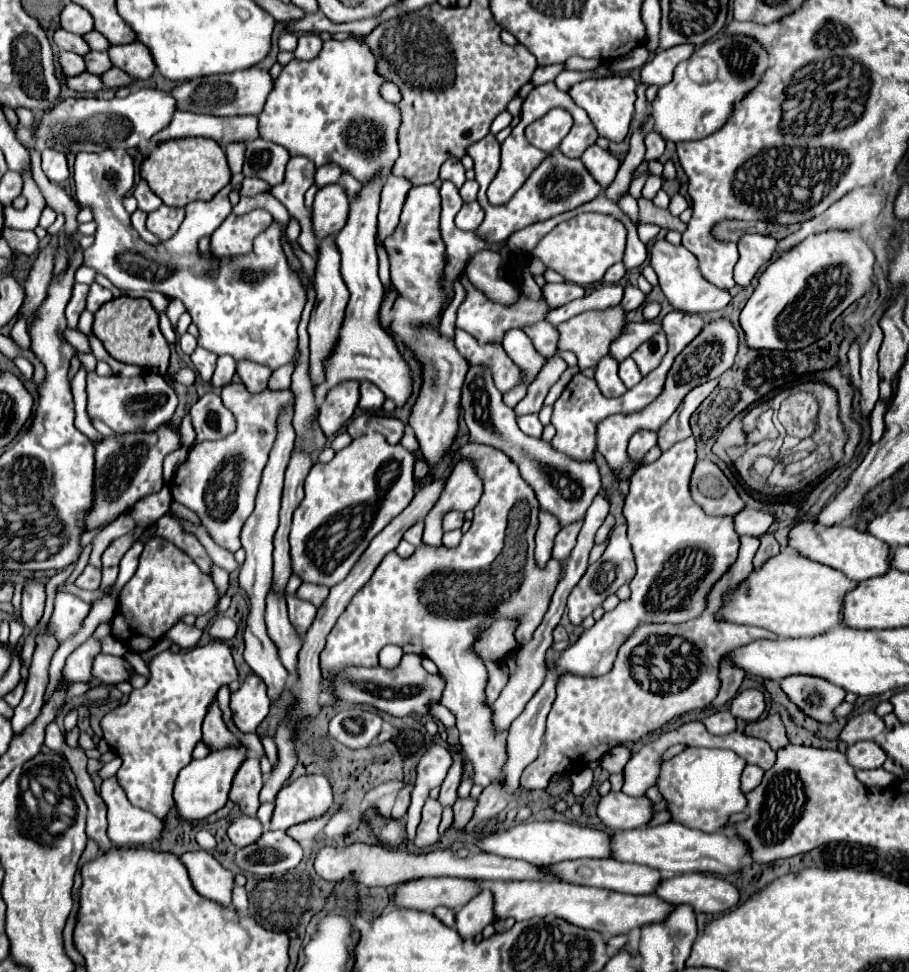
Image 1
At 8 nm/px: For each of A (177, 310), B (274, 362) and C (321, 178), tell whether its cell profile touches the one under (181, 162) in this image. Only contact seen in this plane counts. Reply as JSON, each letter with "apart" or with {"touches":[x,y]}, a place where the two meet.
{"A":"apart","B":{"touches":[208,199]},"C":"apart"}

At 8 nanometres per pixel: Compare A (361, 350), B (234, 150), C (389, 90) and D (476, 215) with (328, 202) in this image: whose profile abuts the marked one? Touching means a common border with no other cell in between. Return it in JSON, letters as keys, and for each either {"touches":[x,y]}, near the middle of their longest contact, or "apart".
{"A":{"touches":[346,219]},"B":"apart","C":"apart","D":"apart"}

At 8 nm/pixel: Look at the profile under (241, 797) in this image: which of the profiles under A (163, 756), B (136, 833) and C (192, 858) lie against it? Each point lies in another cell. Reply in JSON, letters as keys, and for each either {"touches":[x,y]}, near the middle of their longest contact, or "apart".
{"A":"apart","B":"apart","C":"apart"}

